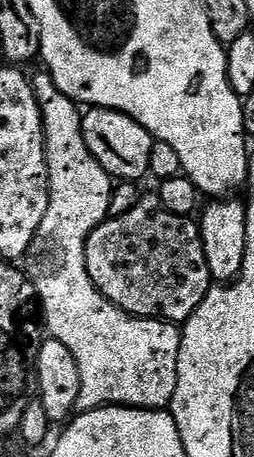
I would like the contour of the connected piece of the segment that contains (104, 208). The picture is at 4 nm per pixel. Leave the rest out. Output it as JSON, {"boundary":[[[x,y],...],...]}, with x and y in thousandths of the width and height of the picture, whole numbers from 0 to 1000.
{"boundary":[[[185,160],[126,164],[126,201],[157,228],[173,258],[173,333],[189,354],[189,464],[173,497],[205,508],[189,514],[189,540],[220,565],[220,586],[177,602],[138,604],[142,643],[157,659],[165,707],[185,731],[244,746],[291,781],[315,818],[315,849],[299,871],[299,899],[366,899],[378,891],[453,886],[465,891],[559,891],[646,895],[673,884],[701,842],[701,772],[709,770],[713,718],[638,698],[539,698],[453,672],[354,615],[339,589],[331,547],[339,527],[374,497],[429,477],[425,460],[441,438],[449,394],[425,372],[354,335],[323,291],[323,243],[299,219],[260,212],[205,166]]]}

